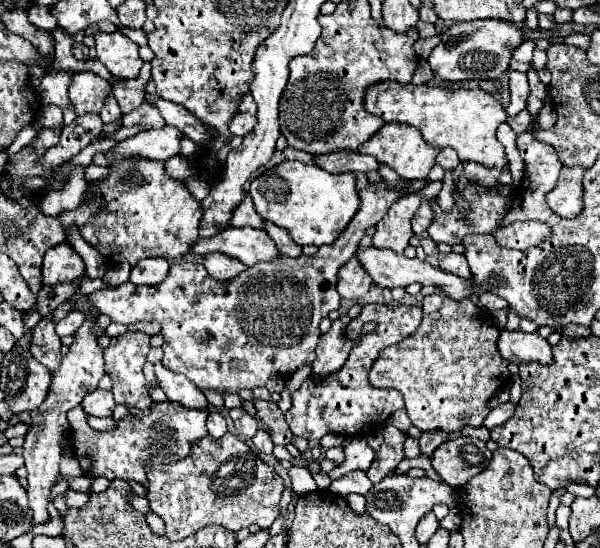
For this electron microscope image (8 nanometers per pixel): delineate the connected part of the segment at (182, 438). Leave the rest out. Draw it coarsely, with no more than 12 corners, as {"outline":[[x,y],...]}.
{"outline":[[174,401],[94,431],[66,413],[82,475],[146,487],[150,465],[186,457],[208,411]]}

